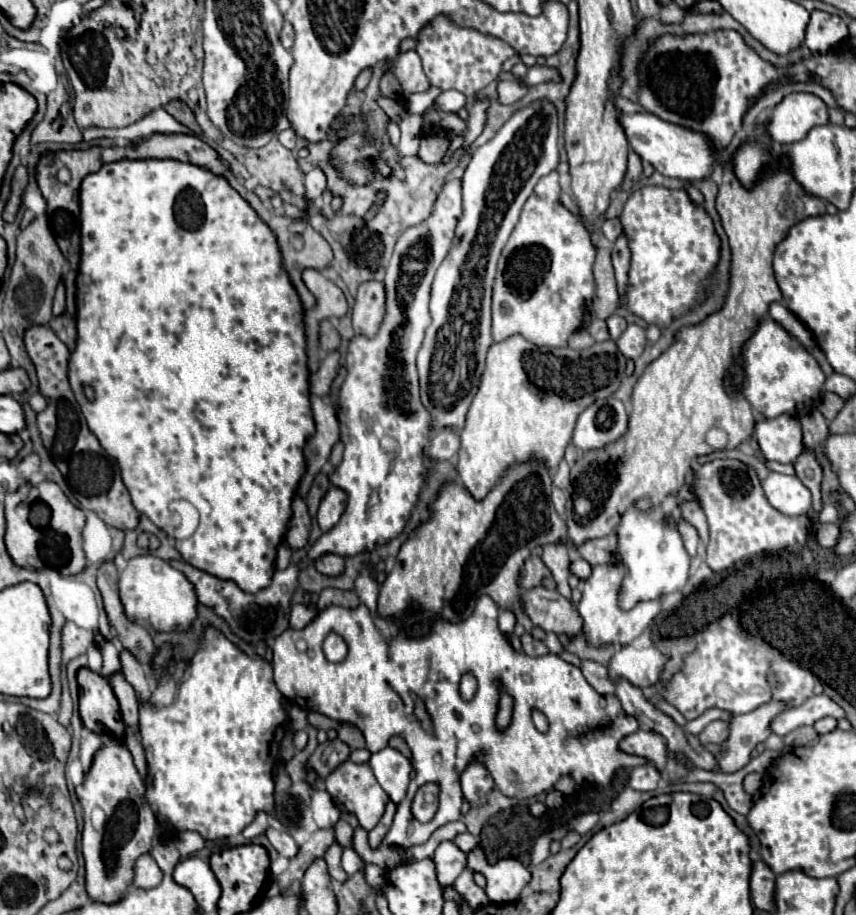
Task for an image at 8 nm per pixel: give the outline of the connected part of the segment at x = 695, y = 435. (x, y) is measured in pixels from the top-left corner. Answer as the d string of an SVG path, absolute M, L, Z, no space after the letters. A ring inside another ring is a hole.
M725 165L723 169L723 183L719 187L717 195L717 213L721 217L721 225L729 237L731 247L731 275L729 275L729 289L725 303L719 311L707 315L701 323L685 325L677 331L675 341L665 349L655 361L651 361L645 369L645 373L639 377L639 381L633 387L633 409L629 415L629 429L623 437L619 437L613 443L607 443L603 449L591 449L585 451L575 465L571 467L571 483L573 483L573 515L569 517L569 539L573 545L579 545L587 539L597 539L609 535L623 511L629 505L637 505L641 509L657 507L663 503L667 495L677 493L683 487L683 477L691 469L693 461L701 455L709 455L709 445L705 443L705 433L711 427L721 427L729 433L729 447L735 449L741 443L749 443L753 437L753 409L739 397L727 397L725 381L727 365L735 361L735 353L739 353L739 345L753 333L755 321L761 319L771 301L781 301L783 295L775 283L775 277L771 273L771 261L775 255L777 245L787 237L789 229L799 221L807 217L819 217L825 215L825 203L817 197L805 195L801 185L791 177L789 171L779 169L775 173L765 173L763 179L753 189L743 189L739 185L737 177L733 175L731 165ZM577 501L587 501L587 513L577 515Z

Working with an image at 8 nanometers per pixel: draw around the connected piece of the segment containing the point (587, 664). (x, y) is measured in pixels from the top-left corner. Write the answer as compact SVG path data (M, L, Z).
M589 660L581 661L581 665L585 679L599 694L615 694L615 685L609 679L607 667Z

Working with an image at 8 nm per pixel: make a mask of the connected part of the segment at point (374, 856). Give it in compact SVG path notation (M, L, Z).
M363 827L355 829L355 837L353 837L353 849L357 849L357 853L368 863L378 865L384 870L392 870L405 861L405 854L402 850L391 847L381 847L373 849L367 843L367 831Z

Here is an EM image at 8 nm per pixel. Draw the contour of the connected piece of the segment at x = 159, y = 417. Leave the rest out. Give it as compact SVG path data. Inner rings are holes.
M151 159L151 161L117 161L117 163L107 163L103 165L97 173L91 173L83 179L81 188L79 191L79 204L80 204L80 238L81 238L81 253L79 263L79 277L77 277L77 347L75 351L71 353L71 359L69 359L69 381L71 381L71 389L75 393L75 399L81 407L81 413L83 417L87 419L87 425L89 429L95 433L95 437L99 439L99 443L103 445L103 449L117 461L119 469L121 469L121 477L123 477L123 483L127 485L129 493L131 493L131 499L133 499L133 505L139 513L147 515L159 529L167 531L169 537L173 537L173 529L179 525L179 519L175 517L175 513L169 509L169 503L171 501L177 501L177 499L187 499L189 503L195 505L195 509L199 511L201 515L201 521L199 521L199 527L197 531L189 537L189 539L181 539L181 541L175 541L175 547L177 551L181 553L181 557L209 573L209 575L215 575L223 581L233 581L239 585L239 589L247 591L247 593L257 593L259 589L265 589L271 585L271 577L275 573L275 557L277 557L277 547L279 543L283 541L287 529L289 529L289 521L291 521L291 501L295 497L295 491L299 487L299 481L301 477L305 475L305 469L307 469L307 459L305 459L305 443L307 439L315 433L315 419L313 419L313 413L311 413L311 403L309 403L309 369L307 369L307 351L305 351L305 323L303 323L303 307L301 307L301 299L295 291L295 287L289 283L289 277L285 273L285 269L281 267L281 255L279 255L279 247L277 247L277 239L273 237L271 229L259 219L259 215L251 209L251 205L247 205L247 201L219 175L213 175L211 171L203 169L203 167L197 167L197 165L191 165L191 163L181 163L181 161L173 161L173 159ZM83 385L91 385L91 389L95 391L95 401L87 401L85 393L83 393Z

